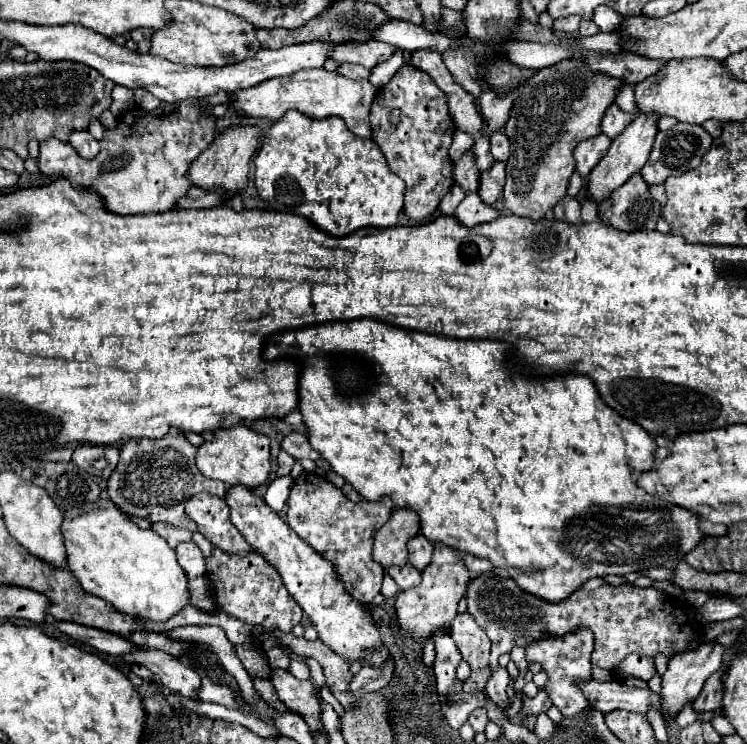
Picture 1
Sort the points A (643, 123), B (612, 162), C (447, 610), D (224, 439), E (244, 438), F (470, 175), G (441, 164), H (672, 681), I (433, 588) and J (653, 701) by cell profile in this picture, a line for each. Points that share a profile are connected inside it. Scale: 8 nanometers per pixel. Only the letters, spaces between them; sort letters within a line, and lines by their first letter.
A B
C I
D E
F
G
H
J

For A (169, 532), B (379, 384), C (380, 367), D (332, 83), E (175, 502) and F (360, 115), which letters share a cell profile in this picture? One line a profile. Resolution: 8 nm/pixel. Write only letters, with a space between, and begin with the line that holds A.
A
B C
D F
E

